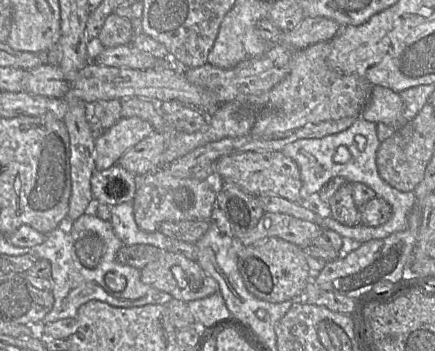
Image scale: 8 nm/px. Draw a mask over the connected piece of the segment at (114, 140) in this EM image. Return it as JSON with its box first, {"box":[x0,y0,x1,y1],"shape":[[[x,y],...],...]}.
{"box":[95,117,154,170],"shape":[[[139,117],[120,118],[111,128],[95,137],[95,170],[110,168],[127,150],[154,131],[150,123]]]}

